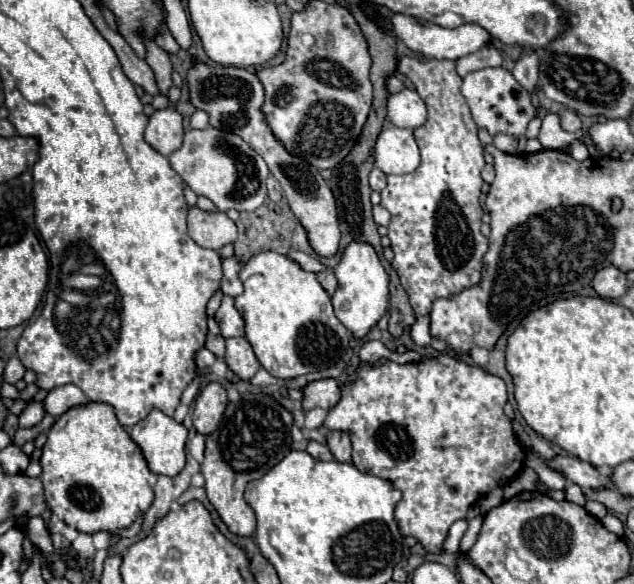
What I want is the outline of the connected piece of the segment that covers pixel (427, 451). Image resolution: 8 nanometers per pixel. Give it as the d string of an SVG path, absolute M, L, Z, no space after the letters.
M448 355L406 365L392 361L382 365L360 363L340 389L342 399L328 411L324 427L350 435L354 467L358 471L390 481L402 493L402 499L394 507L394 521L402 537L412 535L428 553L444 553L442 545L450 525L464 519L482 495L506 485L510 477L516 477L524 469L526 451L502 411L508 399L506 383L480 367Z

